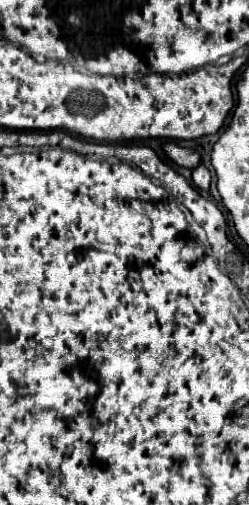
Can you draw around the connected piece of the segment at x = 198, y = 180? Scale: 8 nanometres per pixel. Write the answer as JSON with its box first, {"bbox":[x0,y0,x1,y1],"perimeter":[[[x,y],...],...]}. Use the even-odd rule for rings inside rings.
{"bbox":[193,163,211,191],"perimeter":[[[201,163],[193,169],[193,183],[203,189],[203,191],[209,191],[209,183],[211,183],[211,175],[209,175],[209,169]]]}

